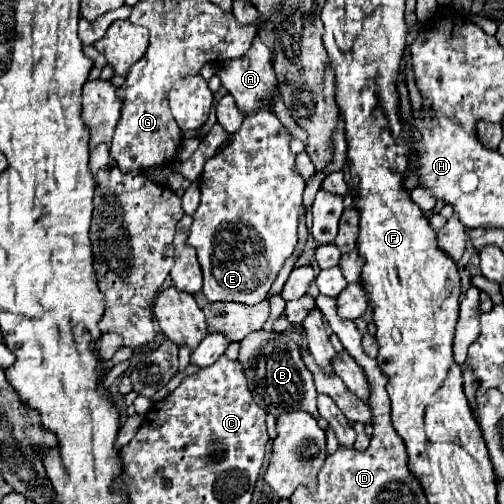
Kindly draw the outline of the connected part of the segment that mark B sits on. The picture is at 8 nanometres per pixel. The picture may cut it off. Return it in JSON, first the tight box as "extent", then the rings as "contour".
{"extent":[238,332,328,428],"contour":[[[252,332],[240,342],[238,360],[244,368],[244,376],[248,380],[248,388],[256,400],[268,414],[280,416],[292,410],[304,410],[316,418],[320,428],[328,428],[328,422],[318,416],[316,410],[316,388],[312,380],[312,372],[306,368],[298,344],[290,338],[288,332]]]}

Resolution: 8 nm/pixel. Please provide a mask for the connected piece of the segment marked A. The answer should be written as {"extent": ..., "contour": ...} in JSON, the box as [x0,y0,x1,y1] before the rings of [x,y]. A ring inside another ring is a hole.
{"extent":[216,36,276,114],"contour":[[[256,36],[256,40],[252,42],[252,48],[248,48],[248,52],[244,56],[240,56],[240,60],[226,60],[216,68],[216,74],[222,80],[222,86],[234,96],[238,108],[244,114],[256,112],[262,106],[260,104],[262,98],[276,96],[276,74],[272,70],[270,58],[272,58],[270,48],[262,42],[260,36]]]}

